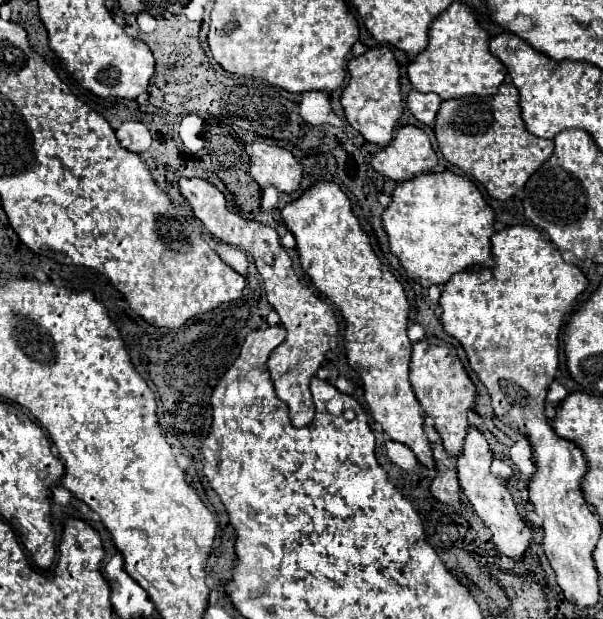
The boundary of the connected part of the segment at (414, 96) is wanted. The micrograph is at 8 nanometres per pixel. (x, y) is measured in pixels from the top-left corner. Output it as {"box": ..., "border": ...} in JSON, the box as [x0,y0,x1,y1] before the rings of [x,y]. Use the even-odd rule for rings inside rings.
{"box":[406,91,442,125],"border":[[[410,91],[406,97],[406,107],[410,113],[424,125],[434,125],[434,117],[440,109],[442,99],[434,93],[420,93],[420,91]]]}

